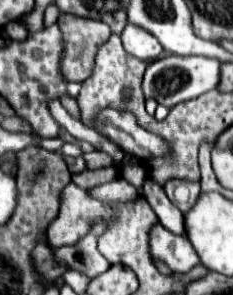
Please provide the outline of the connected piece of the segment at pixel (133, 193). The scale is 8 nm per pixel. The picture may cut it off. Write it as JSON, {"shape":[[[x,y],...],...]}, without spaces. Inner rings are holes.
{"shape":[[[117,176],[115,180],[107,182],[107,184],[101,184],[93,190],[89,190],[91,196],[107,202],[107,204],[113,204],[113,202],[129,202],[129,200],[135,200],[139,196],[137,188],[133,184],[129,184],[127,180],[123,180],[121,176]]]}

